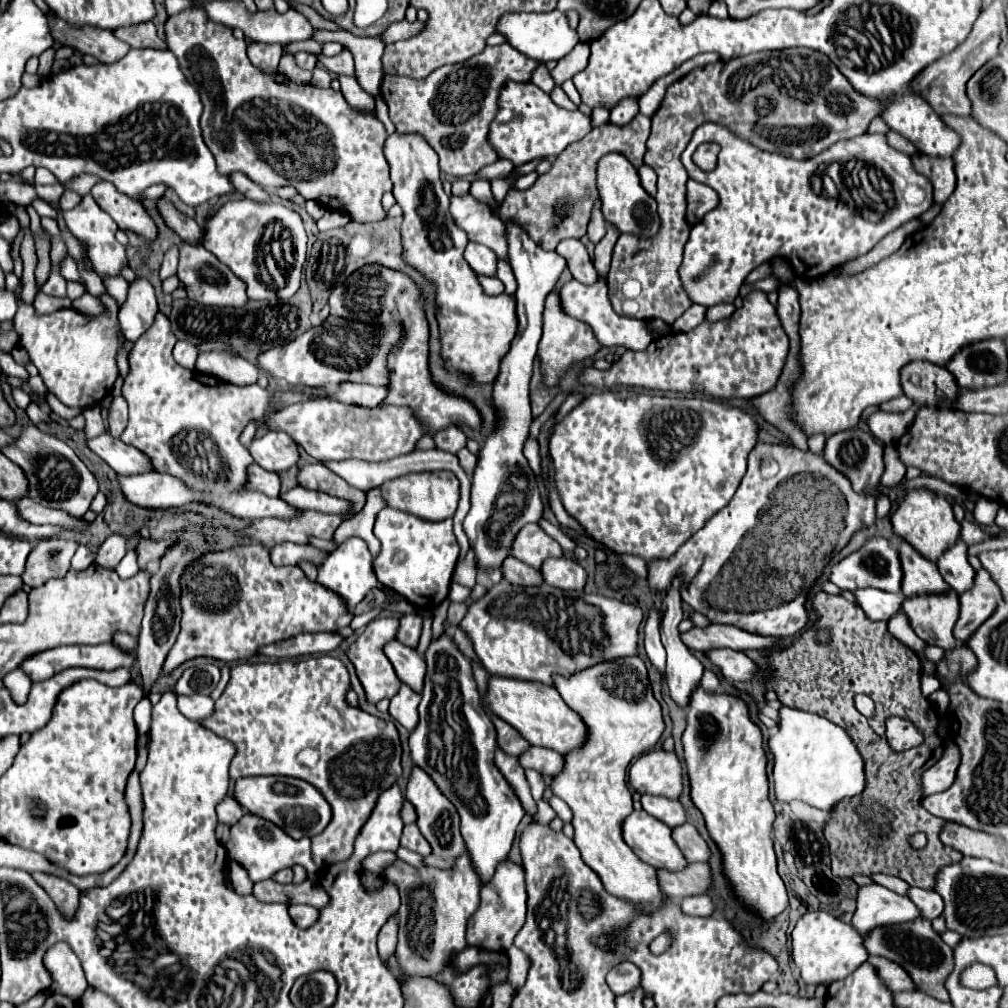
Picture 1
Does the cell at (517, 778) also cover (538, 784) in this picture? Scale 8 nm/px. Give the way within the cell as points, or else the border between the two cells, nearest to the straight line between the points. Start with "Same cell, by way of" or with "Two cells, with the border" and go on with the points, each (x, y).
Two cells, with the border (525, 769), (526, 778), (529, 782), (531, 793), (533, 794), (534, 800), (536, 802)

